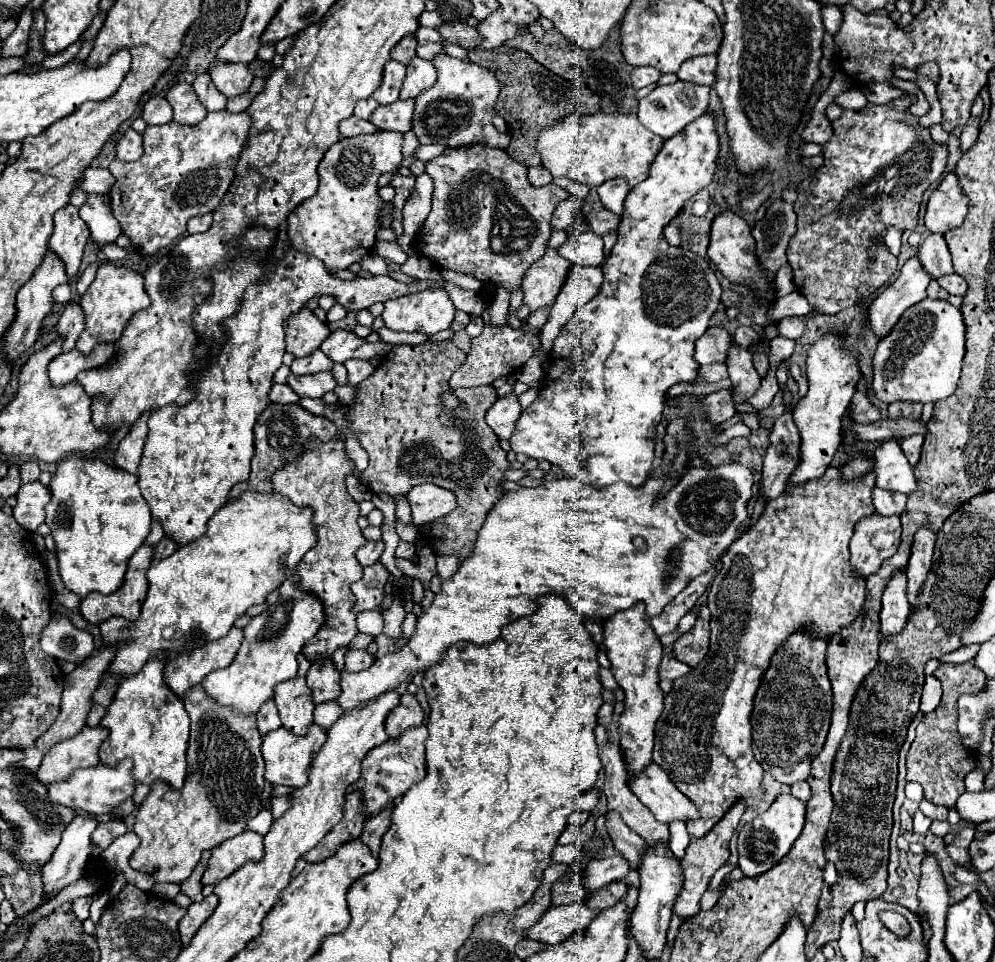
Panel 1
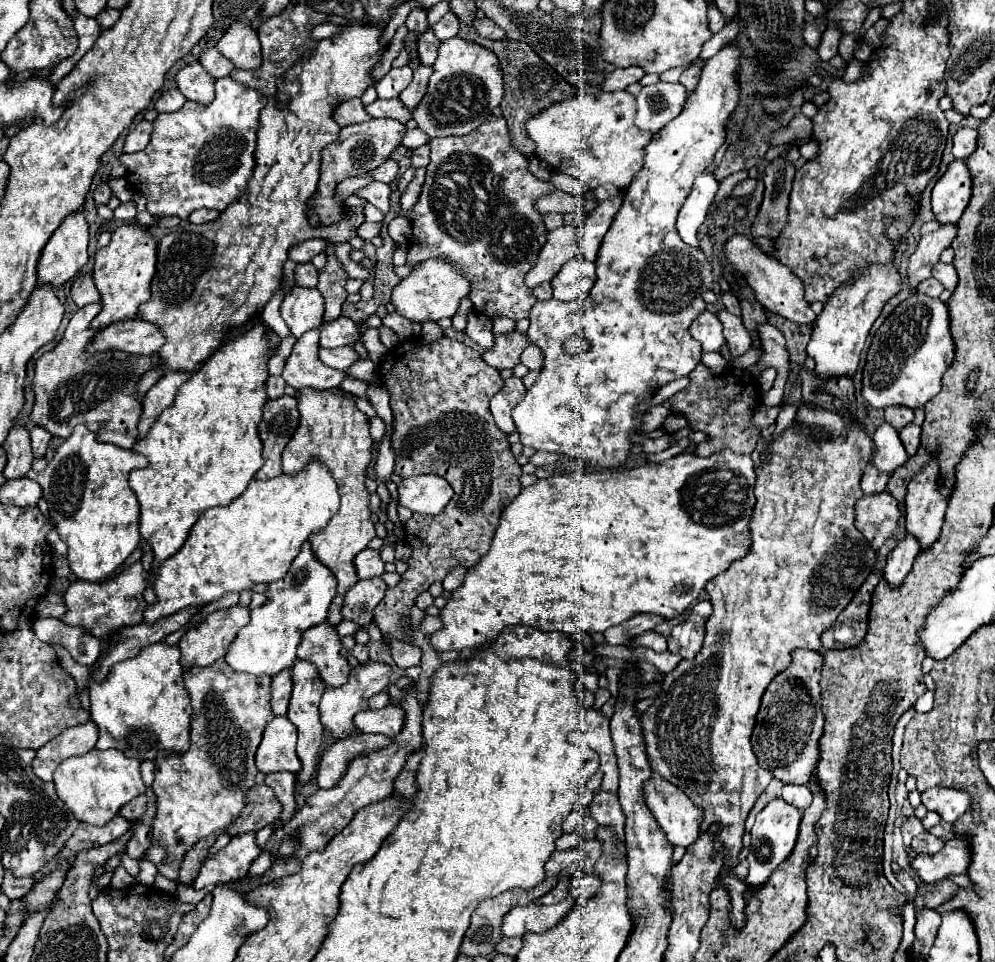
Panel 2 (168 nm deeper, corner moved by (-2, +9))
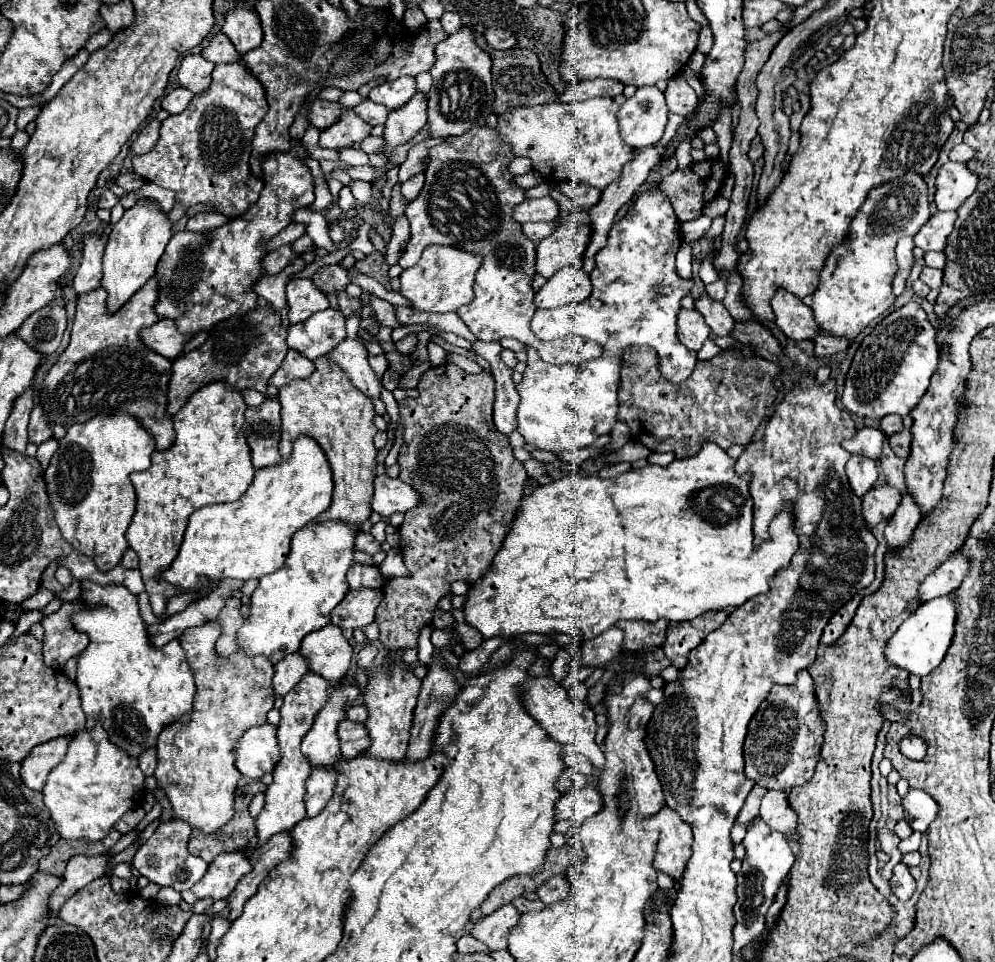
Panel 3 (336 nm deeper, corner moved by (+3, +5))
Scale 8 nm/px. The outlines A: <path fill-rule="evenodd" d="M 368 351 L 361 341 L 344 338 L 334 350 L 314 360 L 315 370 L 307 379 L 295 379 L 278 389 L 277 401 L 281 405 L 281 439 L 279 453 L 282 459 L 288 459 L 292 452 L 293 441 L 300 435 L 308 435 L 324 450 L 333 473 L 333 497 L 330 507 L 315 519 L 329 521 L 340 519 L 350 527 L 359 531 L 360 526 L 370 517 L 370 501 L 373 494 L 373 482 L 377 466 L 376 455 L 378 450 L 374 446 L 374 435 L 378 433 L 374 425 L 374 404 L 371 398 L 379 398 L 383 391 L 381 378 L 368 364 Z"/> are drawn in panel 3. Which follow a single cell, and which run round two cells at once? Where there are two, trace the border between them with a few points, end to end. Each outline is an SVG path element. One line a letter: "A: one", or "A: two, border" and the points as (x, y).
A: two, border (329, 354), (328, 356), (348, 378), (370, 398)

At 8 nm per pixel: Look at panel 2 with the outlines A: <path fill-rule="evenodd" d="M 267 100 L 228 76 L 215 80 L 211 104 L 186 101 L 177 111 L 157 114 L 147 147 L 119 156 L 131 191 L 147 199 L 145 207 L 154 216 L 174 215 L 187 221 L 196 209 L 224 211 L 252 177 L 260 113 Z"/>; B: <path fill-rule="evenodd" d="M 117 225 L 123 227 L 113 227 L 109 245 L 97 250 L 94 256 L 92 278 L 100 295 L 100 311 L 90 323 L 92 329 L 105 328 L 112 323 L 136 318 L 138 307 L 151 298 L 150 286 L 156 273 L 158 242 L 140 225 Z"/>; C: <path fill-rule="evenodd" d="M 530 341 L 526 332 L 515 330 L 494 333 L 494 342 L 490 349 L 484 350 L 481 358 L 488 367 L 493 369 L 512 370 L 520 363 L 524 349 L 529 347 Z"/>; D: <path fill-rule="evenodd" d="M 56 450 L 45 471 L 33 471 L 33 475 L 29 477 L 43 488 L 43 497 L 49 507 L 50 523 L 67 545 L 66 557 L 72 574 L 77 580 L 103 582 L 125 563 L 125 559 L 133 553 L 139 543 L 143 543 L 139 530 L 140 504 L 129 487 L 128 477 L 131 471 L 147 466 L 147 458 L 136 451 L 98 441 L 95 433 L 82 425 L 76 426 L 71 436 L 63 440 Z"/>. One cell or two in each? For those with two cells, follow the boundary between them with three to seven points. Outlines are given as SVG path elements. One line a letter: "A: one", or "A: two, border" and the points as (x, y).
A: one
B: one
C: one
D: one

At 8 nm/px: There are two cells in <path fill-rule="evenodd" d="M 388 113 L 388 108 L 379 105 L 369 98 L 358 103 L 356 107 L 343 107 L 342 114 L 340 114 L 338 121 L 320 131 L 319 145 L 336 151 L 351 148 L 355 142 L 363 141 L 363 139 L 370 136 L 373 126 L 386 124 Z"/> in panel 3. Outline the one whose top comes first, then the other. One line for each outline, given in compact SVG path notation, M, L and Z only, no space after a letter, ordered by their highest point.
M369 98L358 103L356 107L353 107L353 110L360 119L363 119L363 121L366 121L366 123L369 123L371 126L386 124L389 113L388 108L379 105Z
M343 107L338 121L320 131L319 145L331 150L343 151L355 142L363 141L371 135L373 126L360 119L353 108Z

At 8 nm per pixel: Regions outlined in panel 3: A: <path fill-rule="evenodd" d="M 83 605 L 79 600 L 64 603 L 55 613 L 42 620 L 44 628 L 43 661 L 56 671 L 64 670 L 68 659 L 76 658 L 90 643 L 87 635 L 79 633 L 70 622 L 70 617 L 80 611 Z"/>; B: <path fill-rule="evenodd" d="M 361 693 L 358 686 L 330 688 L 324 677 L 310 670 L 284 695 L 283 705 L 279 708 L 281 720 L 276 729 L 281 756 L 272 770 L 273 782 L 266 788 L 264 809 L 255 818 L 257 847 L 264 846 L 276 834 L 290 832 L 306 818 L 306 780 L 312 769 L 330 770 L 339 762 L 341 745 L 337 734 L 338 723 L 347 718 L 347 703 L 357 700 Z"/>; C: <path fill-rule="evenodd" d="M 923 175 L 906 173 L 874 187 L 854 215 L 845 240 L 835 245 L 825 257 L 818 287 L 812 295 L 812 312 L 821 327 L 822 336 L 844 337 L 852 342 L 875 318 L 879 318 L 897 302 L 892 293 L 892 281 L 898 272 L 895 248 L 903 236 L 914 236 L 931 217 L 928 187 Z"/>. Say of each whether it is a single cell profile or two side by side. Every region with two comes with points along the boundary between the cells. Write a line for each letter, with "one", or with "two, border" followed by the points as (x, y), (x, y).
A: one
B: two, border (330, 688), (327, 701), (315, 716), (300, 744), (302, 756), (312, 768)
C: one

